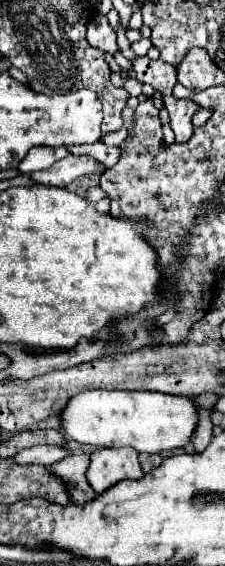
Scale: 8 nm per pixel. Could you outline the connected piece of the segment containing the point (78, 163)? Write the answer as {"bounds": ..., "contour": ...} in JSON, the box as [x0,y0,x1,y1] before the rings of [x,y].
{"bounds":[31,154,105,188],"contour":[[[83,154],[83,156],[67,156],[43,172],[33,172],[31,178],[39,184],[65,188],[65,186],[69,186],[69,182],[73,182],[81,176],[91,176],[91,174],[103,172],[103,170],[105,170],[105,166],[101,162]]]}

